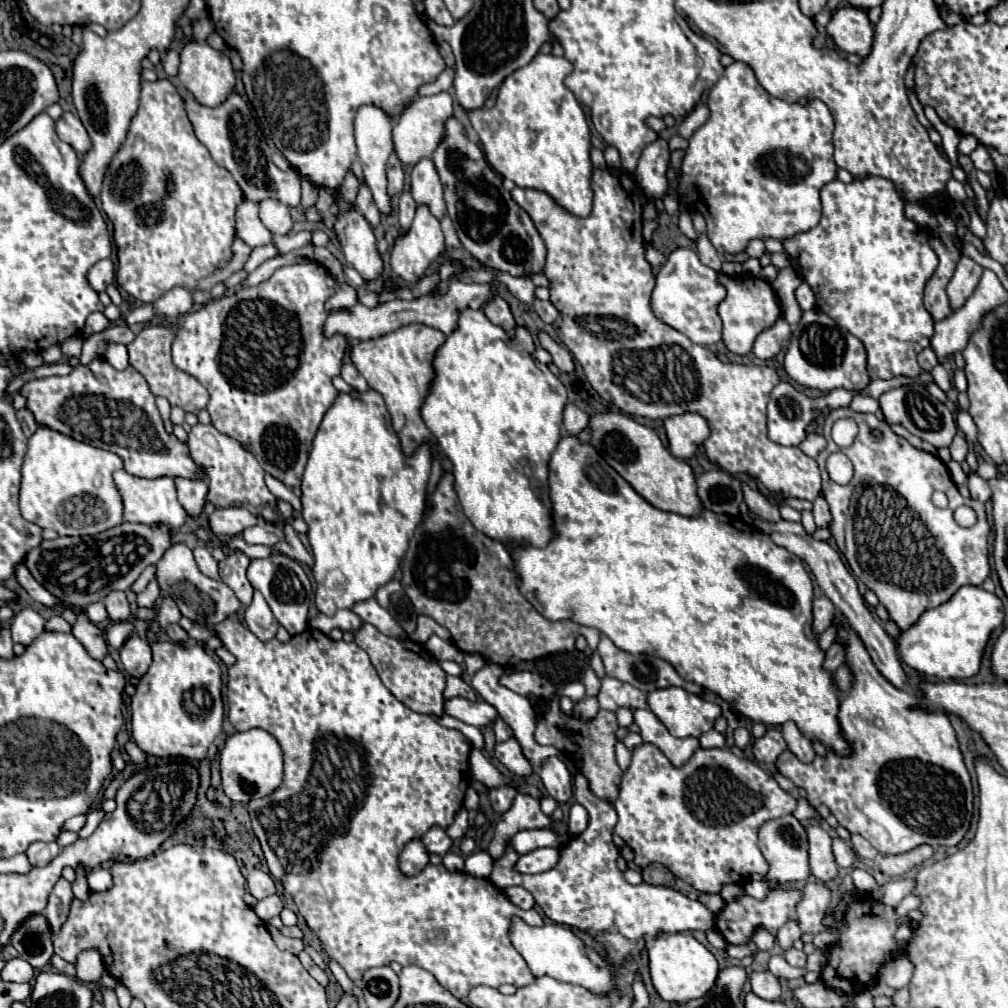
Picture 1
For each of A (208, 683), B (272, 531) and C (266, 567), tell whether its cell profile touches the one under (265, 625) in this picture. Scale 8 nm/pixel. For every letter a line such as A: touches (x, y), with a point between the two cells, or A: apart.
A: apart
B: apart
C: touches (268, 605)

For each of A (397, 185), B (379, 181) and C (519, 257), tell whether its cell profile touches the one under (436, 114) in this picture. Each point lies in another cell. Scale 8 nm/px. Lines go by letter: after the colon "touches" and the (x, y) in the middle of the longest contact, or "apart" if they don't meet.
A: touches (397, 157)
B: touches (392, 136)
C: touches (445, 134)

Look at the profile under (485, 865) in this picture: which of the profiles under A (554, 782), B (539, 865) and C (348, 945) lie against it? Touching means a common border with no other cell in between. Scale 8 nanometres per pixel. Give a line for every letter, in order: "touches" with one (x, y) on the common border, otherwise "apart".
A: apart
B: apart
C: touches (474, 876)

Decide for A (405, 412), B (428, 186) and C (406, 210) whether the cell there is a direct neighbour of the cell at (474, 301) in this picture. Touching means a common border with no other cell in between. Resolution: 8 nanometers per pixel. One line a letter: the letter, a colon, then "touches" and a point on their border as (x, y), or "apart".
A: touches (403, 326)
B: apart
C: apart

